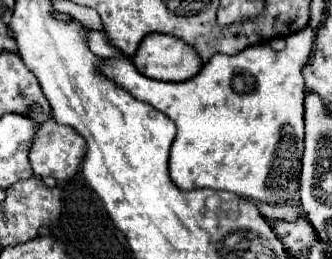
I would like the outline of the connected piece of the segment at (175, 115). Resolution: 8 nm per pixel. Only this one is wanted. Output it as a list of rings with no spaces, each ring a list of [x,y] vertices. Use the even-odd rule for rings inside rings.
[[[306,26],[286,38],[282,52],[272,50],[268,44],[250,46],[238,56],[212,56],[204,68],[188,82],[162,82],[138,74],[130,60],[106,60],[102,72],[110,80],[118,80],[132,96],[148,102],[156,110],[174,120],[178,134],[170,148],[170,178],[184,190],[212,188],[226,190],[262,204],[294,204],[300,206],[298,176],[302,170],[304,152],[304,76],[302,68],[308,62],[314,44],[314,30]]]

